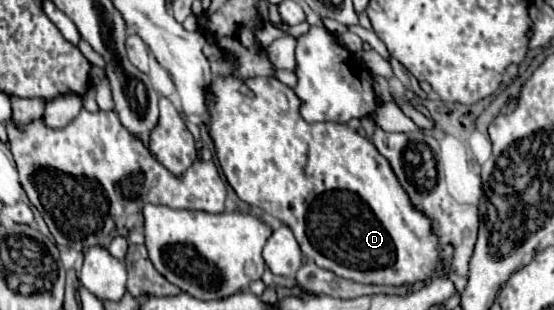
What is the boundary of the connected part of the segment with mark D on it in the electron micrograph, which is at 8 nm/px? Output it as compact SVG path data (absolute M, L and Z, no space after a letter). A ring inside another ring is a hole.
M237 75L217 77L205 87L205 101L207 101L209 135L213 139L219 165L221 165L223 175L227 177L229 185L235 189L239 199L243 199L245 203L263 209L271 217L281 219L295 233L297 243L301 245L301 251L303 251L303 255L307 259L313 259L319 267L325 267L325 269L333 271L335 275L341 275L345 279L353 279L353 281L359 281L359 283L379 283L379 285L417 283L417 281L423 281L429 275L437 275L437 273L443 271L443 267L439 263L437 237L431 235L429 219L425 219L425 215L421 215L421 211L417 211L409 203L409 199L405 199L405 191L401 191L401 185L397 183L397 177L393 175L393 169L389 167L387 159L383 155L379 155L379 151L375 149L375 145L367 137L361 137L355 129L351 129L347 125L341 127L337 123L313 123L313 125L305 123L305 119L301 119L301 115L299 115L299 99L297 99L297 95L293 93L291 87L283 85L275 77L247 77L247 79L241 79ZM241 85L247 85L253 91L253 95L243 95L239 91Z

